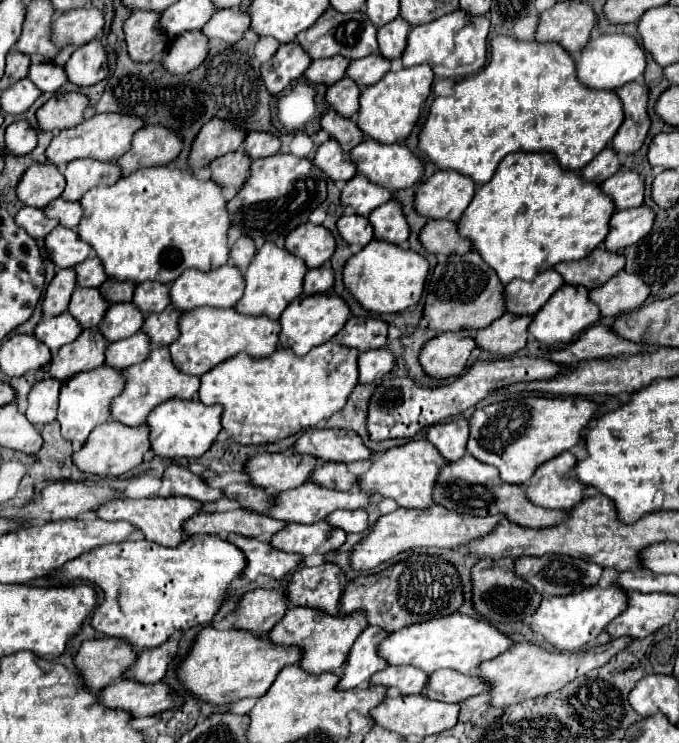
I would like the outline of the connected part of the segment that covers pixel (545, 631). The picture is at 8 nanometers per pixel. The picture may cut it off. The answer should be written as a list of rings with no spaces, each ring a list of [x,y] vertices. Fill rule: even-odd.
[[[596,584],[596,586],[584,588],[580,592],[572,592],[570,596],[544,598],[540,608],[532,616],[530,626],[534,632],[548,638],[558,650],[574,652],[574,650],[580,650],[582,646],[586,646],[588,642],[596,640],[598,634],[606,630],[606,624],[610,624],[610,620],[614,620],[618,614],[622,614],[626,610],[626,600],[628,600],[626,590],[616,584],[610,584],[606,588]]]

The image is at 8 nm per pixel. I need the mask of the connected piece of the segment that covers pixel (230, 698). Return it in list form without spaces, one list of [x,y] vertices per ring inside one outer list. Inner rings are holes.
[[[204,626],[192,646],[192,652],[180,664],[178,676],[184,686],[204,702],[228,704],[248,696],[262,696],[284,666],[298,664],[300,660],[302,654],[298,646],[274,644],[268,632],[254,634],[238,628],[216,630],[214,626]]]

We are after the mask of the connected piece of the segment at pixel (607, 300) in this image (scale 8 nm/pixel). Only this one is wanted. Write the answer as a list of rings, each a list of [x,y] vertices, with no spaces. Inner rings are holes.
[[[618,272],[600,288],[590,290],[590,300],[600,308],[600,316],[620,316],[642,306],[650,288],[634,274]]]

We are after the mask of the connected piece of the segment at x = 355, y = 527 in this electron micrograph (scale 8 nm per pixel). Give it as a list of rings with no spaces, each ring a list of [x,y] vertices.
[[[338,510],[326,518],[334,528],[342,528],[344,532],[362,534],[368,530],[368,514],[366,510]]]

